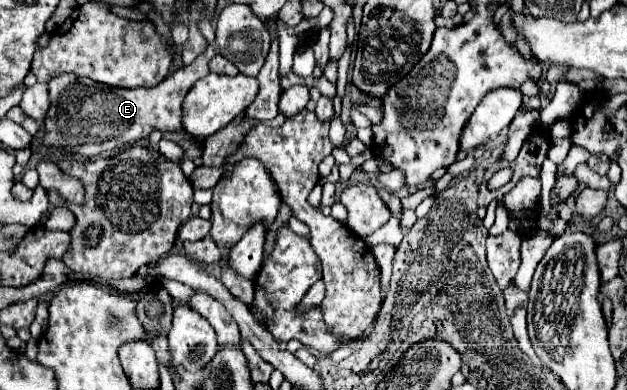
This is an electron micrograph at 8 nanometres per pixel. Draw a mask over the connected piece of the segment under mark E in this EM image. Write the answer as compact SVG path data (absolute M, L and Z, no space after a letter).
M208 45L208 49L202 55L198 55L190 65L176 69L156 87L110 87L92 81L90 77L76 77L74 73L62 73L52 77L52 81L48 81L50 109L44 117L44 145L58 147L66 155L94 159L98 155L114 153L116 149L126 149L128 145L144 141L144 133L146 137L150 137L154 131L160 131L162 135L180 133L188 141L204 147L204 139L184 133L182 101L186 93L192 89L192 85L210 73L208 61L214 55L214 47Z

